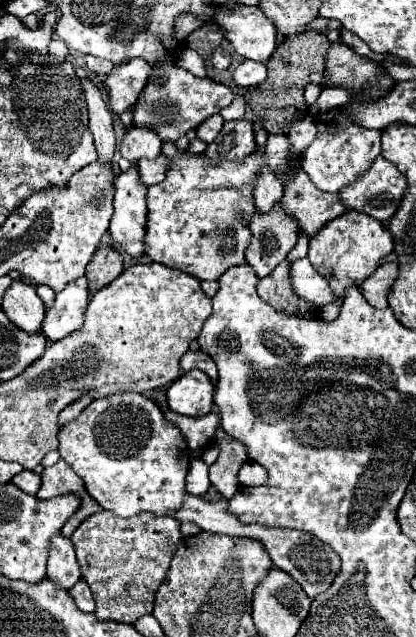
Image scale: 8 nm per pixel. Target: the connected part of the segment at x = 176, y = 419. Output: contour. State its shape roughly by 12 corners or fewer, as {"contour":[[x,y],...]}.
{"contour":[[165,392],[151,398],[165,420],[181,430],[191,454],[213,444],[219,414],[183,418],[167,408]]}

